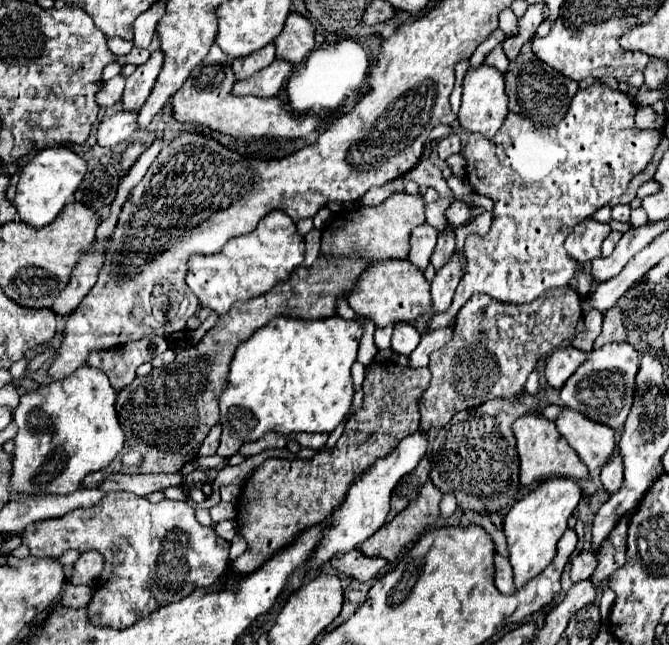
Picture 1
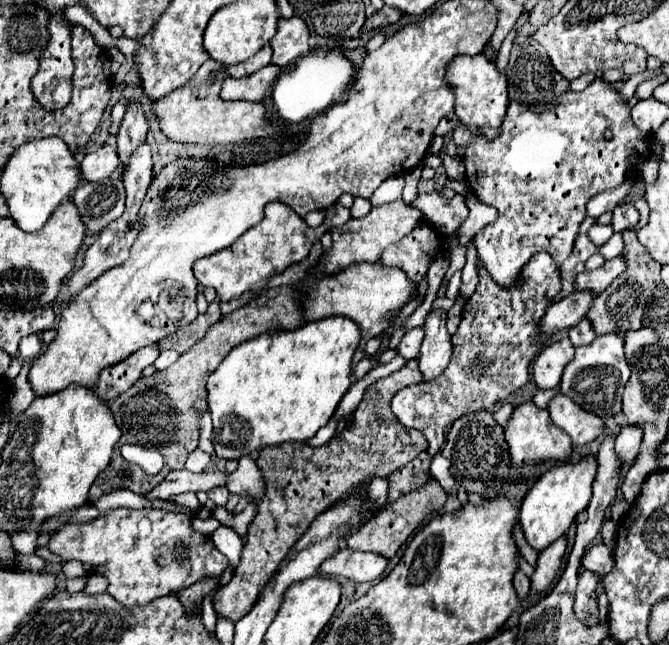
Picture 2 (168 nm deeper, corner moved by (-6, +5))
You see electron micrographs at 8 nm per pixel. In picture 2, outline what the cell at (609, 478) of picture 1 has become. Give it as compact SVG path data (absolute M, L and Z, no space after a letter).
M624 426L622 432L616 436L616 454L620 456L622 464L630 464L634 462L638 450L640 450L640 442L642 442L642 430L638 426Z

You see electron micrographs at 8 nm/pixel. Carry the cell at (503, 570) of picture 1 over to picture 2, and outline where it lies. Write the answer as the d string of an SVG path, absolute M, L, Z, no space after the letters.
M516 570L516 574L514 574L514 588L520 596L526 596L530 590L530 578L522 570Z

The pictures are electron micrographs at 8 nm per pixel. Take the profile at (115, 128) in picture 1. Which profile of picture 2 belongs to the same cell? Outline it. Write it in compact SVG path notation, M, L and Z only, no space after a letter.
M104 144L102 148L98 148L96 154L86 154L86 158L80 162L82 176L86 180L94 180L94 182L108 178L116 170L116 166L120 164L118 158L110 158L110 152L112 152L112 156L116 156L114 148Z

